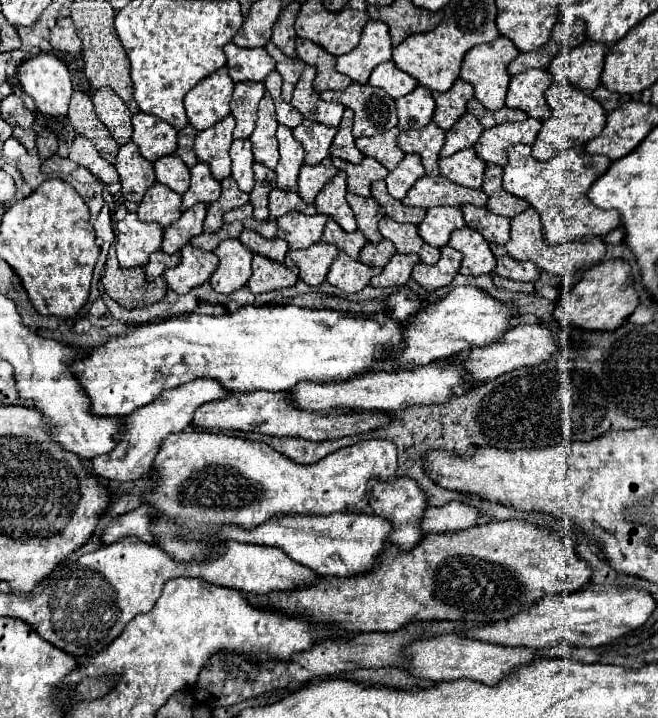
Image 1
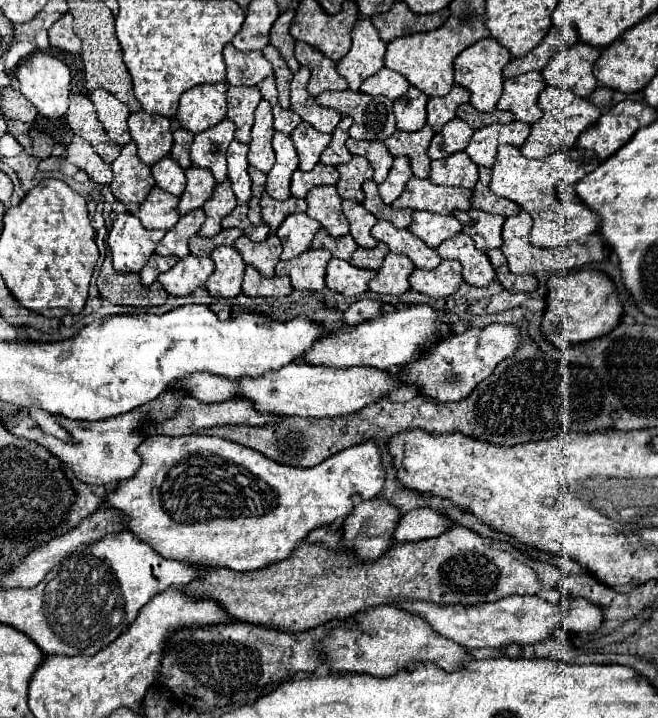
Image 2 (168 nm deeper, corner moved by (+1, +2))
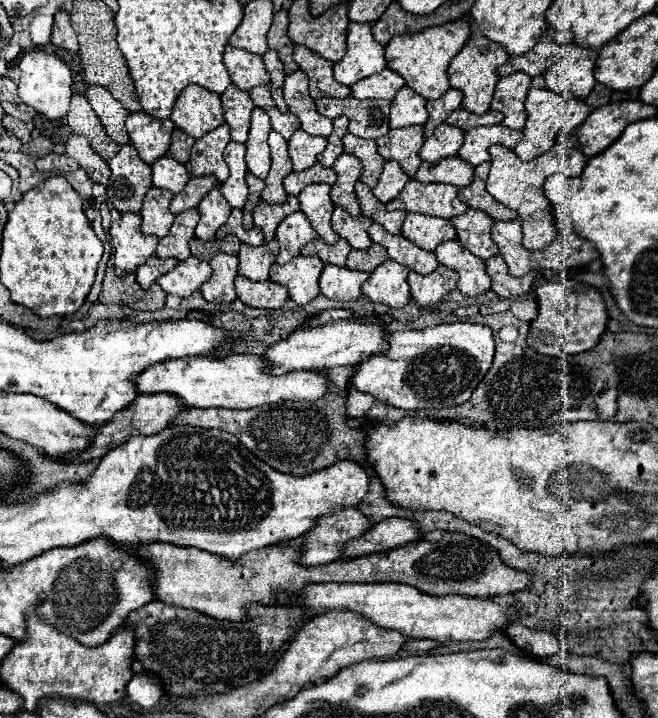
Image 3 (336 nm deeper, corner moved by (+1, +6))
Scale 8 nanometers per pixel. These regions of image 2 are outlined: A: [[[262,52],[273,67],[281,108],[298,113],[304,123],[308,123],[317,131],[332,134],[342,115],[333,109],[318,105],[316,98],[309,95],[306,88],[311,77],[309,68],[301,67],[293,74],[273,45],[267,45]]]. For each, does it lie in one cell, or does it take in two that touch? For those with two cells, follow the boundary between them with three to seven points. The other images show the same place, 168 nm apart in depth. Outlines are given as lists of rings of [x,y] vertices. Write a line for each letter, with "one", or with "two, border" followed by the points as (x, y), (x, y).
A: two, border (294, 74), (289, 83), (288, 91), (290, 108)

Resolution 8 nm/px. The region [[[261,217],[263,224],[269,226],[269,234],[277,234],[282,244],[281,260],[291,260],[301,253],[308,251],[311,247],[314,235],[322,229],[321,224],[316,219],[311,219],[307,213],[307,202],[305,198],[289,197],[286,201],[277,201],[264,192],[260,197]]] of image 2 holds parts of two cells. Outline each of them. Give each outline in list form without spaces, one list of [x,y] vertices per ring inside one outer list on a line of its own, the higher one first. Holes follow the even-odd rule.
[[[264,192],[260,197],[261,217],[263,224],[269,226],[269,234],[274,235],[279,225],[293,213],[307,210],[305,198],[289,197],[286,201],[277,201]]]
[[[298,212],[288,215],[276,232],[282,244],[280,259],[291,260],[308,251],[319,229],[322,229],[319,221],[311,219],[307,213]]]

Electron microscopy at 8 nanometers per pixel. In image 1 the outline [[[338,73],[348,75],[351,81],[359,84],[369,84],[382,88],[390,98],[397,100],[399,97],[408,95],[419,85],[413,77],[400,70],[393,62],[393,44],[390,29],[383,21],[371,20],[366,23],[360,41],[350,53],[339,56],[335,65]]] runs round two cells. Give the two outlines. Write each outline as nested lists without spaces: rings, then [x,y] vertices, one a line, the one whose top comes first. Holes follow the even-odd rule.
[[[371,20],[366,23],[356,48],[339,56],[335,68],[355,83],[368,84],[374,67],[390,60],[393,60],[390,29],[383,21]]]
[[[390,60],[374,67],[368,84],[382,88],[390,95],[390,98],[397,100],[399,97],[414,91],[414,88],[419,85],[419,81],[404,73],[394,64],[393,60]]]

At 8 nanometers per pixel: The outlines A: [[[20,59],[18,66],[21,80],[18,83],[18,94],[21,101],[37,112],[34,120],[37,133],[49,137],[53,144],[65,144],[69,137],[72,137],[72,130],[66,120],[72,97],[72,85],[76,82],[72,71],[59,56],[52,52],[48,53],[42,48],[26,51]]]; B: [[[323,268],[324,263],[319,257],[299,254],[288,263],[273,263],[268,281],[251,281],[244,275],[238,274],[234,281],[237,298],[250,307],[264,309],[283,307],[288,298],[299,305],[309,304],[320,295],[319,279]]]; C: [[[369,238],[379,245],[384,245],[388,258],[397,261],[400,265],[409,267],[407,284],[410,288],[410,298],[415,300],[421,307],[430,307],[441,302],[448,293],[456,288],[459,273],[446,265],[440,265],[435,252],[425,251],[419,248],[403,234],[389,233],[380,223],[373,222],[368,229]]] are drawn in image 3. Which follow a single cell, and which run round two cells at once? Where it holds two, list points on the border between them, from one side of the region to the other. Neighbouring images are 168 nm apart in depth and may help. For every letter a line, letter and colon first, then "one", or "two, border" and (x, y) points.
A: two, border (37, 113), (51, 119), (65, 118)
B: two, border (270, 280), (282, 284), (287, 289), (289, 297)
C: two, border (439, 264), (431, 272), (427, 273), (410, 271)

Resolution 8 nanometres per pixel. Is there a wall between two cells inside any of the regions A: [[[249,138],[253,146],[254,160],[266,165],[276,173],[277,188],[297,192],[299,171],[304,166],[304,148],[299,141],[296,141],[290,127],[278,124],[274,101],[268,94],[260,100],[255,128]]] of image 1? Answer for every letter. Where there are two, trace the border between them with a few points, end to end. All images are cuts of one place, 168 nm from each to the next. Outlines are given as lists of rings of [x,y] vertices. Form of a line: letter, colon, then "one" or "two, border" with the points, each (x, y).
A: two, border (279, 124), (275, 130), (278, 159), (275, 167), (272, 169)

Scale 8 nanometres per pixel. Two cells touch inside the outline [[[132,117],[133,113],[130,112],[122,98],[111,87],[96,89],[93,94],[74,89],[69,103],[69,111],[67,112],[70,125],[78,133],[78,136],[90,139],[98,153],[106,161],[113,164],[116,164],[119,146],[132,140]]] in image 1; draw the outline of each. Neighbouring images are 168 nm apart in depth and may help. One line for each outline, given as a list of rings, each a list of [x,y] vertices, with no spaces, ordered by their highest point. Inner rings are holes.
[[[102,87],[91,94],[91,99],[98,118],[104,123],[114,141],[119,146],[131,142],[133,113],[130,112],[118,93],[111,87]]]
[[[74,89],[69,103],[67,118],[74,131],[78,133],[78,136],[90,139],[98,153],[106,161],[116,164],[119,145],[114,141],[110,132],[106,130],[104,123],[98,118],[91,94]]]

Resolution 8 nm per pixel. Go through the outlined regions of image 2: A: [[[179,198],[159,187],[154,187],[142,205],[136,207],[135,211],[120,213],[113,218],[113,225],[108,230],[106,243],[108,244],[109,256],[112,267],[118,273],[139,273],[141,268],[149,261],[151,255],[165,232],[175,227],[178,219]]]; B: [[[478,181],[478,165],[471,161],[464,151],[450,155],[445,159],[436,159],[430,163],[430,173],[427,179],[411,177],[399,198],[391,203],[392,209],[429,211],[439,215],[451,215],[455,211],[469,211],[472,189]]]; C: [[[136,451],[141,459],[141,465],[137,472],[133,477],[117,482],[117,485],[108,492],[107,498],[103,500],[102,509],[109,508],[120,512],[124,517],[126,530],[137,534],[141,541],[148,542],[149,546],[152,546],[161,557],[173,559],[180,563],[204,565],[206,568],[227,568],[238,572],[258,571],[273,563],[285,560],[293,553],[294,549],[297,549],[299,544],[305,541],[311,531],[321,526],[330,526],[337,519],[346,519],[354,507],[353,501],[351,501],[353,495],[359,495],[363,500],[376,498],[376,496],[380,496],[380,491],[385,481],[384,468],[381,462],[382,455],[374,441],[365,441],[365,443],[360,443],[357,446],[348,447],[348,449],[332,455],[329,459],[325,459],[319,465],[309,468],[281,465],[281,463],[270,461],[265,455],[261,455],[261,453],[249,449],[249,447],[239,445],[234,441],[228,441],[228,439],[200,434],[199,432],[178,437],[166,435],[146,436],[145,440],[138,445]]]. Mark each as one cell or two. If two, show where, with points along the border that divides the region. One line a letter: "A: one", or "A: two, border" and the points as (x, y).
A: two, border (133, 211), (146, 228), (159, 229), (164, 232)
B: two, border (426, 179), (431, 180), (435, 184), (464, 186), (471, 190)
C: one

